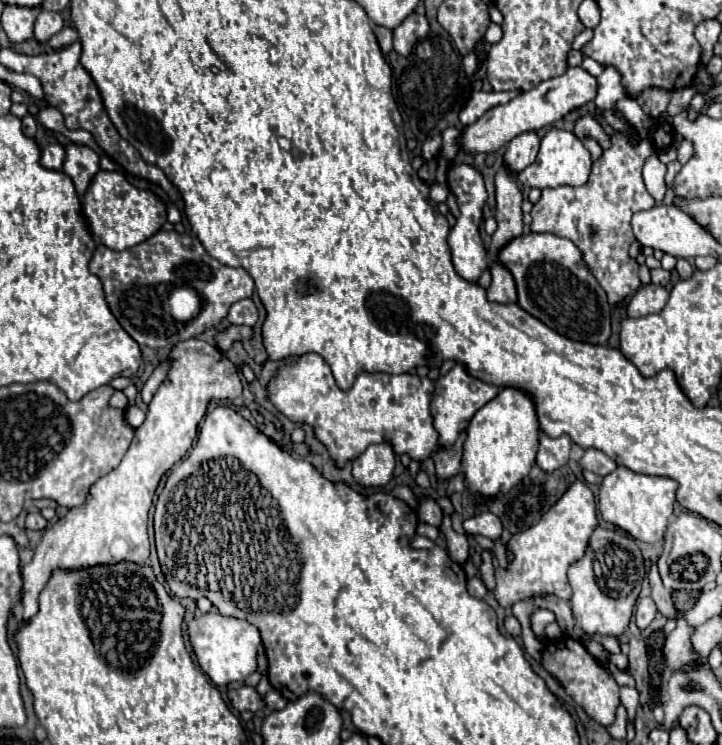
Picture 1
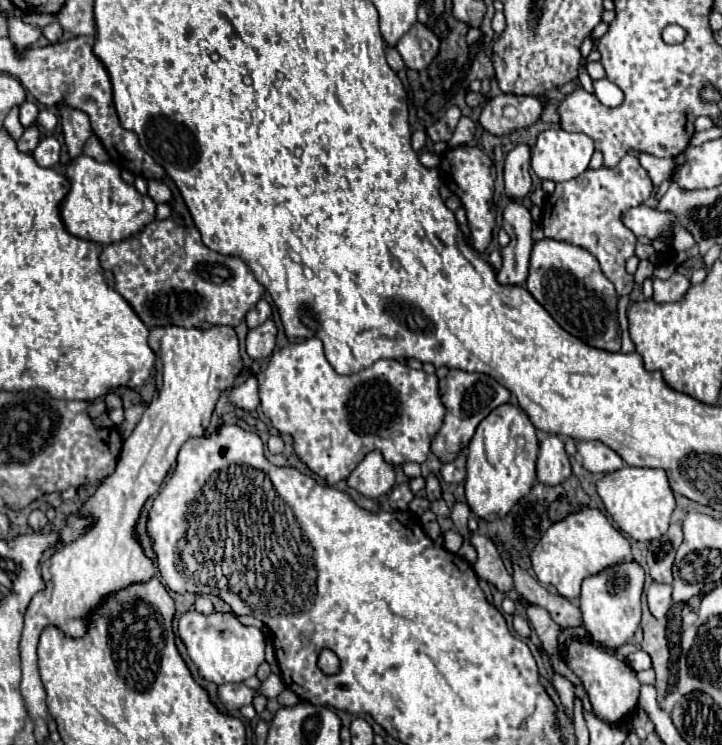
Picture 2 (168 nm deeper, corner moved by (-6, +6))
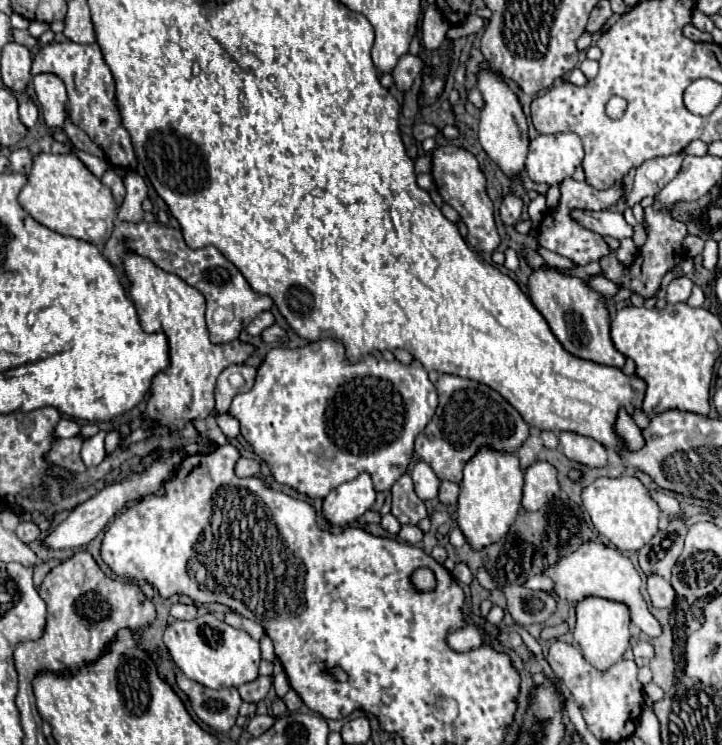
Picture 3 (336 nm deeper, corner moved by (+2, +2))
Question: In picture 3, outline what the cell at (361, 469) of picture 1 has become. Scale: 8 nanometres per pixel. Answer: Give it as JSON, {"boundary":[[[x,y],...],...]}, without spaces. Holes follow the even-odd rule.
{"boundary":[[[362,473],[356,479],[342,483],[322,501],[322,517],[332,527],[348,527],[362,517],[374,503],[376,491],[370,475]]]}

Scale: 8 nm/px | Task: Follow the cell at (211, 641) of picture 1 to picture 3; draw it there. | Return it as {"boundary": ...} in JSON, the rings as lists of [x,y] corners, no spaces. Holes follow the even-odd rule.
{"boundary":[[[212,613],[196,617],[192,621],[174,621],[164,631],[164,645],[172,655],[172,661],[184,671],[184,675],[204,687],[240,687],[258,677],[260,645],[246,631],[234,629]]]}

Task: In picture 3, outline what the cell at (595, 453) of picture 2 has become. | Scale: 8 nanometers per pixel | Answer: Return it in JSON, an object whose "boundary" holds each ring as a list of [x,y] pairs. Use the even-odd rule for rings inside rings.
{"boundary":[[[560,431],[558,439],[560,439],[560,449],[572,461],[578,461],[586,467],[602,467],[608,461],[606,447],[592,437],[572,431]]]}

